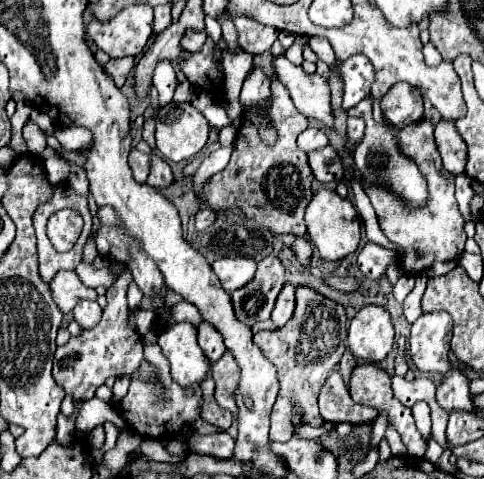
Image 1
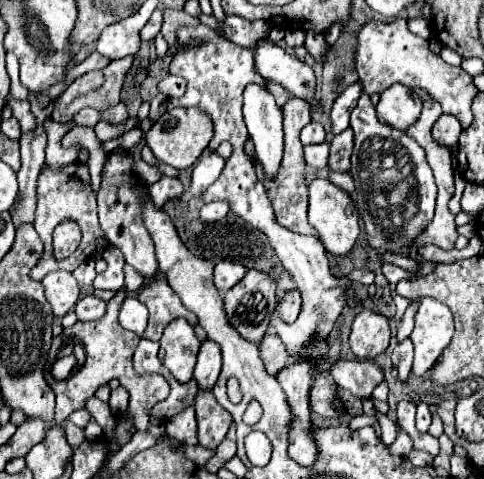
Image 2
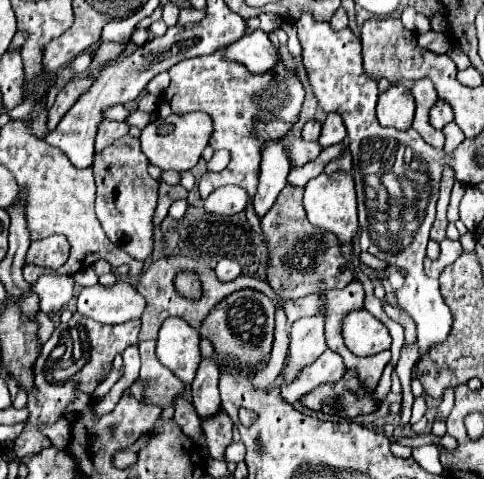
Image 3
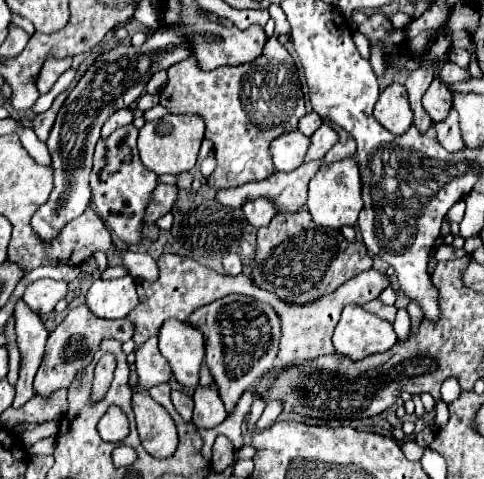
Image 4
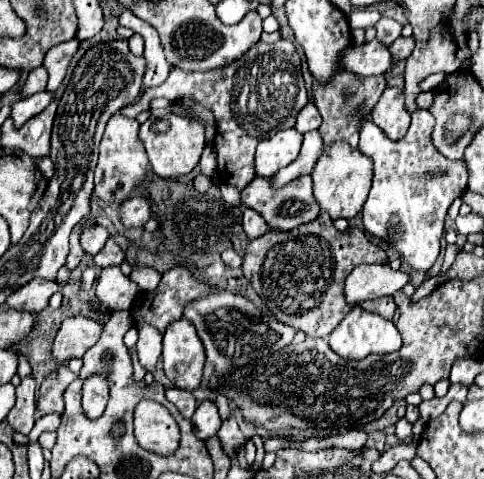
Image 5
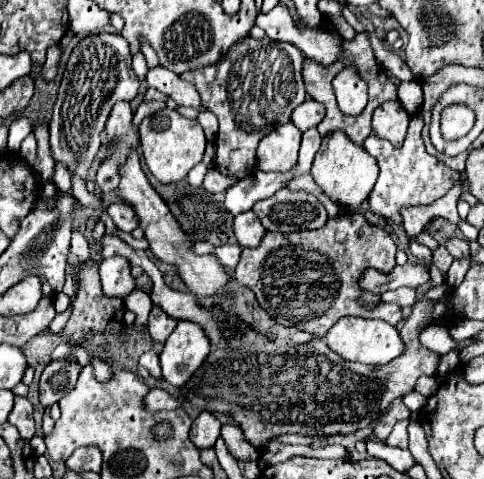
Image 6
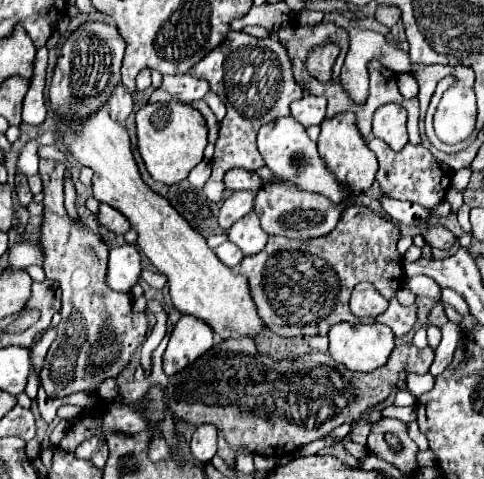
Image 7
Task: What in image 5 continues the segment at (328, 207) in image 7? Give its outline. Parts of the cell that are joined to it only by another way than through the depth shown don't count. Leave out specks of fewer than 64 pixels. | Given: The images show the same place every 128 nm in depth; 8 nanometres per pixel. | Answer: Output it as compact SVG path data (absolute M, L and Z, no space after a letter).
M256 176L240 192L240 202L242 206L248 206L260 212L264 220L278 230L292 230L318 216L318 204L312 198L312 176L300 176L300 180L292 180L292 184L284 184L284 188L272 188L272 184L268 184L268 178Z

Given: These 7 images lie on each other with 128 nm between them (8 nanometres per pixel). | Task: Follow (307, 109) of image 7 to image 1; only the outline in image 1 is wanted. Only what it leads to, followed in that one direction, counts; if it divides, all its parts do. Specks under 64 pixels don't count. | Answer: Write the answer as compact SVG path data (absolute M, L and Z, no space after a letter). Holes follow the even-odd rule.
M308 128L304 130L300 136L298 136L298 146L304 150L304 152L314 152L314 150L320 150L328 144L328 138L326 134L320 130L320 128ZM318 190L314 194L312 202L306 208L306 226L308 226L308 236L310 236L312 244L318 248L318 252L324 260L338 262L338 260L346 258L348 254L356 252L356 248L358 248L358 242L360 242L358 212L350 200L340 198L336 192Z

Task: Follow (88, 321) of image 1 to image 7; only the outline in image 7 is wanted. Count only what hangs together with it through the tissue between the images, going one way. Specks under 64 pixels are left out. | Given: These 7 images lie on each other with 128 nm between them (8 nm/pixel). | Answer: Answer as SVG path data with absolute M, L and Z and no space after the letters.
M132 244L112 248L108 258L106 284L116 292L130 292L132 286L138 282L140 270L140 252Z

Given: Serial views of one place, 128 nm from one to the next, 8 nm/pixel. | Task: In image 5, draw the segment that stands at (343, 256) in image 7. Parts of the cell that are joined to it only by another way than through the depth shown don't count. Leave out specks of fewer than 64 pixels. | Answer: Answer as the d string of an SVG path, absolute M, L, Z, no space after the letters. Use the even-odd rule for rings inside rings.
M320 214L300 228L280 232L270 228L246 246L244 276L264 300L276 320L310 336L328 336L350 312L344 300L344 280L356 264L384 264L386 252L368 242L360 228L338 232L328 214ZM378 298L378 300L368 300L368 302L362 302L360 304L364 310L368 312L376 312L380 316L384 316L386 320L392 320L394 312L396 312L396 304L394 304L394 298ZM342 306L344 312L338 312Z

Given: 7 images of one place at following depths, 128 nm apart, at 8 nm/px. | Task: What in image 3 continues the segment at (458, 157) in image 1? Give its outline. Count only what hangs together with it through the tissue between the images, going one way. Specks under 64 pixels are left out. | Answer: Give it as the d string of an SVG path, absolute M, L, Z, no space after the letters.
M438 100L436 106L430 110L430 124L432 124L436 130L442 130L442 128L444 128L446 124L450 124L452 120L454 120L452 108L450 108L446 102Z

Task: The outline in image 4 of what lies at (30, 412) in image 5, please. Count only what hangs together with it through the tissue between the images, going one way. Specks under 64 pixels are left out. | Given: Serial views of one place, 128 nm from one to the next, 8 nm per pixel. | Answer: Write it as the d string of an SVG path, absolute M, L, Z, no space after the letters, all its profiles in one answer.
M22 298L16 300L14 318L16 318L16 336L18 336L16 340L18 340L18 348L22 354L22 362L20 362L20 378L16 382L16 398L12 406L20 408L34 396L32 380L44 356L44 344L48 338L48 330L46 330L44 320L36 316L36 312L32 312L24 304Z

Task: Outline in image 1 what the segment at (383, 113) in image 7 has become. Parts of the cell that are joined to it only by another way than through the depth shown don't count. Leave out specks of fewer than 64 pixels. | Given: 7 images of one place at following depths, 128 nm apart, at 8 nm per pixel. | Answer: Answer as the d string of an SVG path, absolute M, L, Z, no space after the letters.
M396 82L380 102L386 122L396 128L418 122L424 112L420 92L416 92L408 82Z

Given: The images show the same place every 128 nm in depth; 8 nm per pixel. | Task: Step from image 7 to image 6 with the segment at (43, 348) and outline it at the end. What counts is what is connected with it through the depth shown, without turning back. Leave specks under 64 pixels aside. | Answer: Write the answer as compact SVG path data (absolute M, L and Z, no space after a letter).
M69 305L68 309L65 312L57 314L55 316L55 318L49 325L50 331L54 333L62 331L70 317L70 314L71 314L71 305Z

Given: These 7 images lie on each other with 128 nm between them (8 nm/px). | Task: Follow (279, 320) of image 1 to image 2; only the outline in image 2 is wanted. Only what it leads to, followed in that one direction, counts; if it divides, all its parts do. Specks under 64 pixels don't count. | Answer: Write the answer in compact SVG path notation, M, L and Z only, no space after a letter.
M296 290L286 292L284 298L280 300L276 314L288 324L290 324L290 320L296 320L298 314L300 314L300 292L296 292Z

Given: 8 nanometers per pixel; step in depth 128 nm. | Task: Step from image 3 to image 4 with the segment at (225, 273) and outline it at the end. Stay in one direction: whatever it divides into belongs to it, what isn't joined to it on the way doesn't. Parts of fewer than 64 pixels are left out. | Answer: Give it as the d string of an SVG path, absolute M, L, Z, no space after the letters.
M226 254L222 264L224 264L224 270L226 270L228 276L238 276L242 272L242 262L236 254Z

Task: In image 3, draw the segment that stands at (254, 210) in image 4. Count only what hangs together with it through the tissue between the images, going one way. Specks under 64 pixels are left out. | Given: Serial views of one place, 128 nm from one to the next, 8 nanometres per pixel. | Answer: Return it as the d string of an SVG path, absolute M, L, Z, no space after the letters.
M282 140L264 142L262 164L260 164L260 184L258 184L258 194L254 198L254 208L258 216L264 216L270 210L276 196L286 186L288 172L290 172L290 160Z

